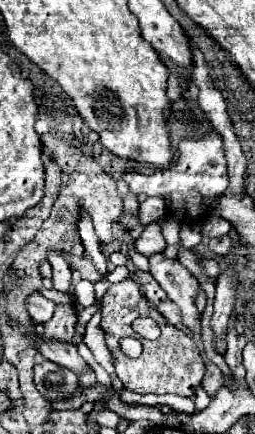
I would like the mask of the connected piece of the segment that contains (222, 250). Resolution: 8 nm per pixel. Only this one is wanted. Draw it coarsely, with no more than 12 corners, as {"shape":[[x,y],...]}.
{"shape":[[227,235],[209,241],[209,249],[217,257],[231,253]]}

